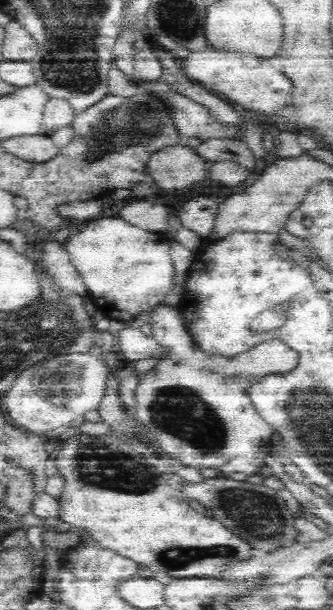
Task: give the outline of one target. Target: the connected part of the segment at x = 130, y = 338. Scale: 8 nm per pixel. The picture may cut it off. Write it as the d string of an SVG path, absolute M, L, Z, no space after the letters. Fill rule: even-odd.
M139 326L119 330L115 336L115 344L119 358L126 362L153 356L153 354L157 354L159 347L159 343L152 336L143 334Z

